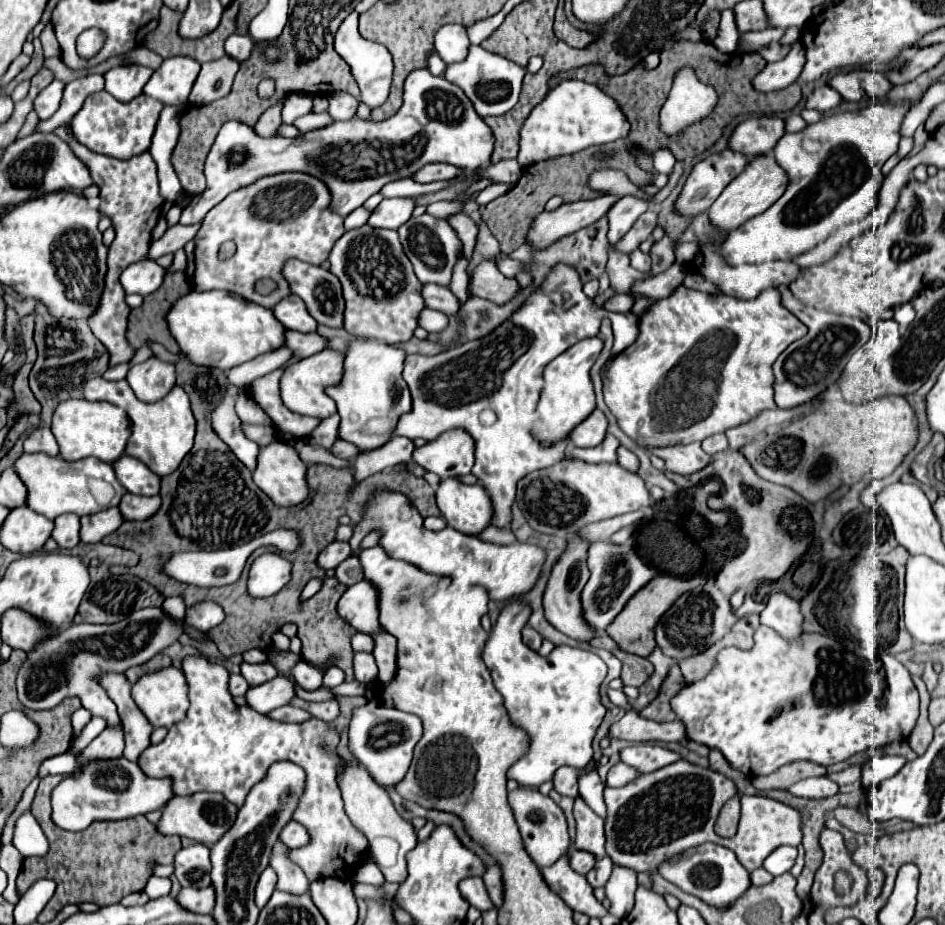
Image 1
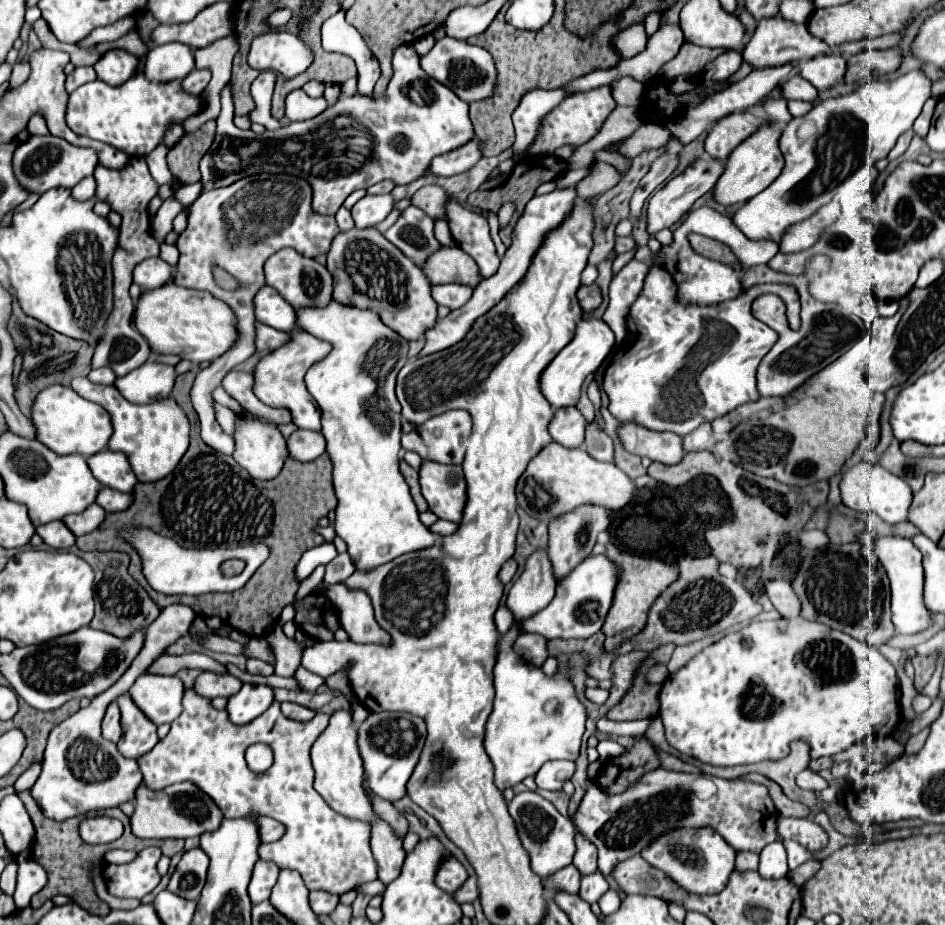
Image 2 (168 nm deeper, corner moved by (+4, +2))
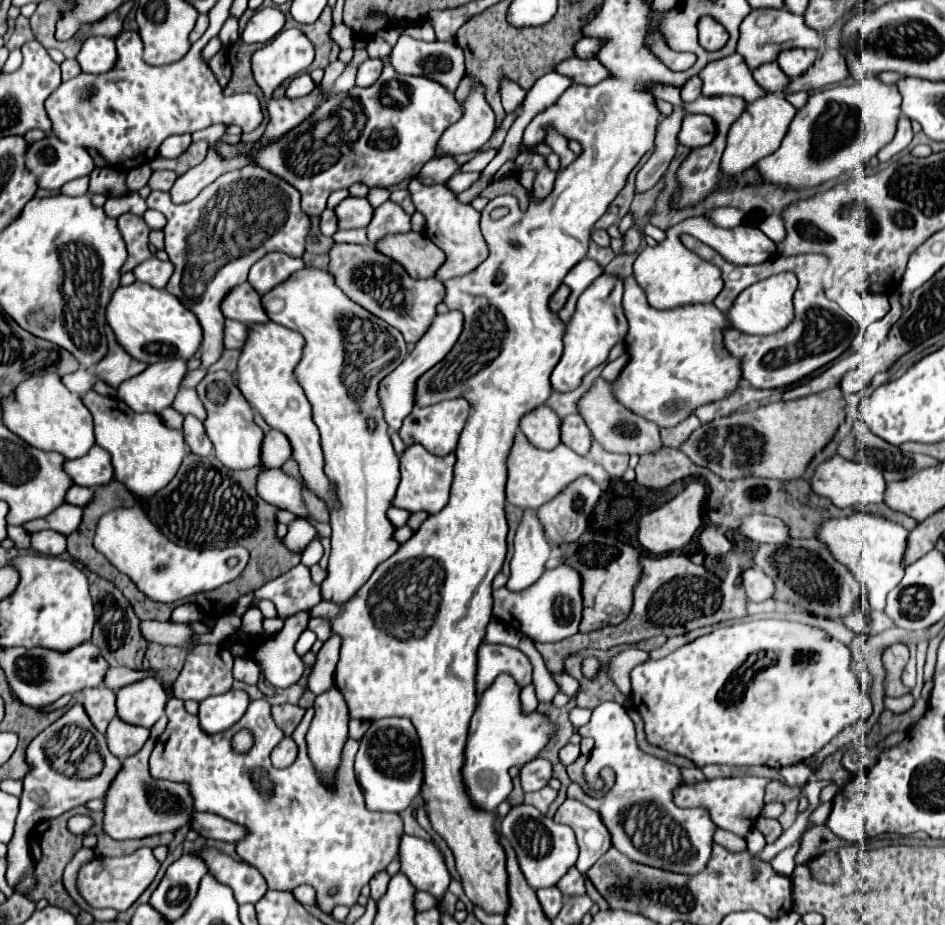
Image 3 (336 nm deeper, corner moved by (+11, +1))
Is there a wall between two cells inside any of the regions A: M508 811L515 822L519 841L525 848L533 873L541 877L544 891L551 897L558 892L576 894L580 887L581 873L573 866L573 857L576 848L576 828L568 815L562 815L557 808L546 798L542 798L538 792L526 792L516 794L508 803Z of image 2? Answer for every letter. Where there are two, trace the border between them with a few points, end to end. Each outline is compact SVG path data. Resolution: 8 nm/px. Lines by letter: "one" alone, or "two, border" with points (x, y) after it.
A: two, border (571, 862), (569, 865), (558, 869), (542, 879)

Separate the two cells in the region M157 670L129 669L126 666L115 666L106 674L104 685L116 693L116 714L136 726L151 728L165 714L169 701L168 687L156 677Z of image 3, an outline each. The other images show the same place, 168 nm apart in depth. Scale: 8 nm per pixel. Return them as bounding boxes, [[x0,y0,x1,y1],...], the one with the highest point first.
[[104,666,157,691],[116,677,168,728]]

